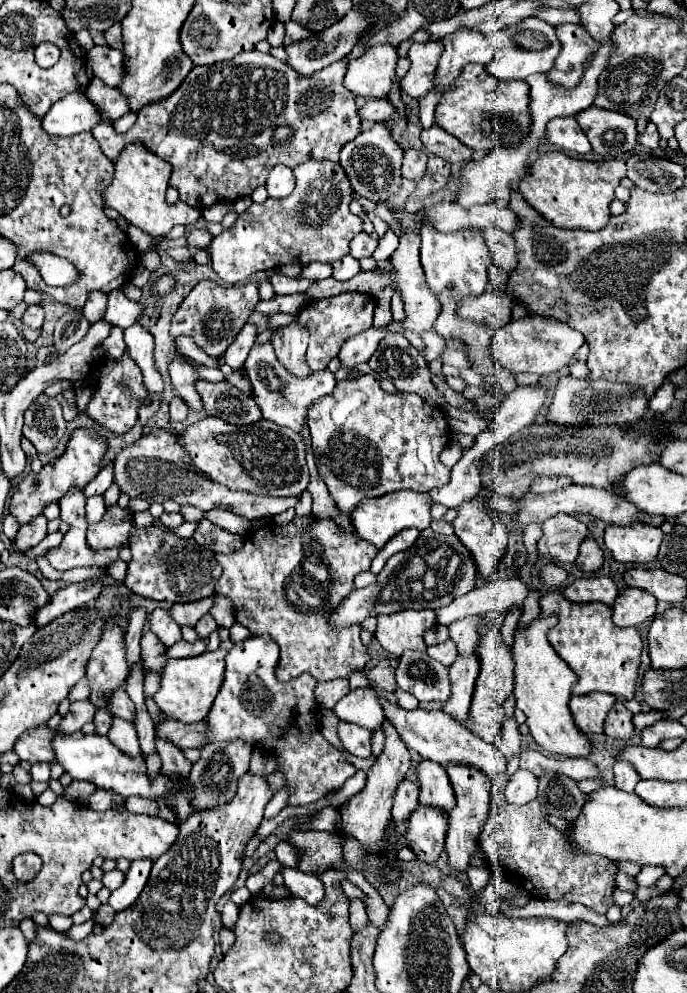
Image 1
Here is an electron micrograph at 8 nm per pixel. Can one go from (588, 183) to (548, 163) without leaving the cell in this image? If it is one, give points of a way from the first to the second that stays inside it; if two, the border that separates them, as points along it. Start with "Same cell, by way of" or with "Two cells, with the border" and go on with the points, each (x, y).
Same cell, by way of (567, 191), (550, 175)

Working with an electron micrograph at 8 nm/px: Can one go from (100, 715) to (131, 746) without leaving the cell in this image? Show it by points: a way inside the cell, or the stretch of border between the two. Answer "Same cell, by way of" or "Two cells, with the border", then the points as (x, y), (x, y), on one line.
Two cells, with the border (107, 735), (112, 722), (112, 714)

